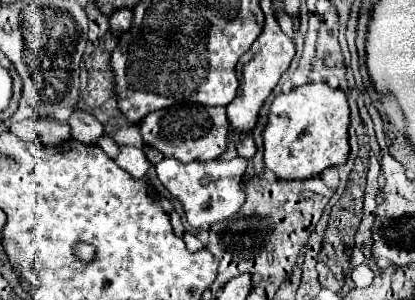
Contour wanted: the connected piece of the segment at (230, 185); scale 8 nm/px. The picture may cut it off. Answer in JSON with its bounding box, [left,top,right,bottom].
[156,158,246,228]

